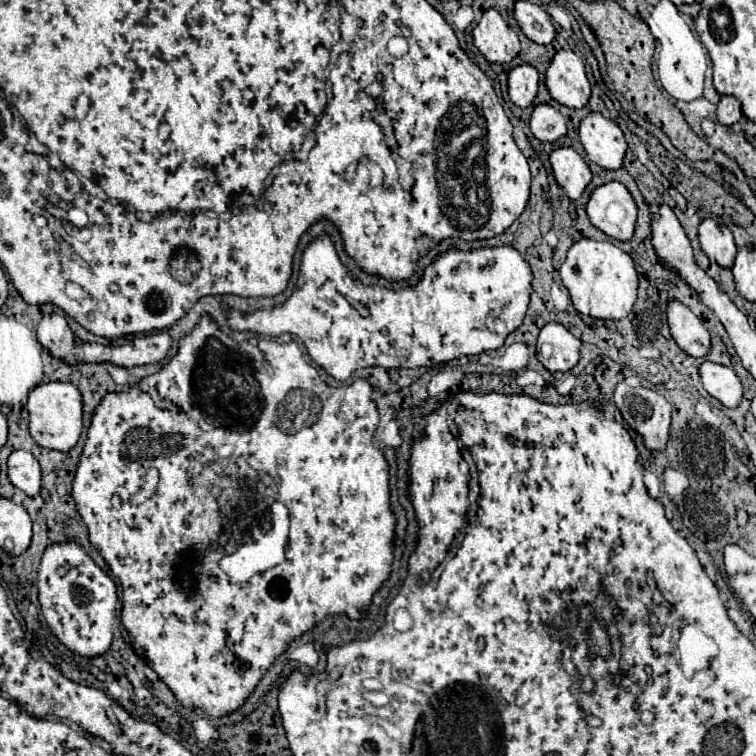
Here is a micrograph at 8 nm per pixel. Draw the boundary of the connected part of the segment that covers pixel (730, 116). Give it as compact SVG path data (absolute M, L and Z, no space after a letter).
M721 97L717 103L717 121L721 125L733 125L741 119L741 103L735 97Z

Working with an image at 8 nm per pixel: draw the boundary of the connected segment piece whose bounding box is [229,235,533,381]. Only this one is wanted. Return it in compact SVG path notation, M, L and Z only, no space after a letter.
M323 235L319 239L315 239L303 253L303 261L301 261L301 271L299 271L299 277L296 287L293 291L293 295L283 303L283 305L277 305L273 309L261 309L261 311L255 311L251 315L243 315L239 311L231 311L229 315L229 325L231 329L237 329L237 331L253 331L253 333L261 333L261 335L283 335L283 333L293 333L297 337L303 339L311 359L321 365L329 375L333 375L337 381L347 381L351 377L353 371L357 369L363 369L363 367L373 367L373 365L379 365L379 367L385 367L385 369L391 369L391 367L435 367L435 365L441 365L441 363L447 363L451 359L457 359L461 355L479 355L481 351L495 351L503 345L505 337L515 331L521 323L523 323L523 317L525 317L525 311L527 311L527 305L529 305L529 295L531 295L531 269L529 269L529 263L521 257L521 253L513 247L485 247L485 249L475 249L475 251L457 251L457 249L449 249L447 253L439 255L427 269L425 269L425 275L421 277L421 281L415 285L415 287L407 287L407 289L401 289L401 291L391 291L391 289L383 289L383 287L365 287L363 283L351 279L347 273L345 273L345 267L341 265L337 253L335 253L335 247L333 247L333 241L329 235Z

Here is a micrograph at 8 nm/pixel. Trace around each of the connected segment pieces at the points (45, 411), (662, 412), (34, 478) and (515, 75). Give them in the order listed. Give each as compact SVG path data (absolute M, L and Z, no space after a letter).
M41 383L33 393L29 393L29 429L31 437L47 449L57 449L57 451L69 451L75 447L79 441L79 435L83 431L83 421L81 421L81 393L75 385L71 383Z
M619 383L613 395L627 425L643 437L649 451L665 449L671 427L671 403L653 389Z
M13 451L9 455L9 481L27 497L37 497L41 489L41 467L31 451Z
M521 63L509 71L507 85L509 85L509 99L517 107L527 107L533 103L533 99L537 95L539 73L533 65Z

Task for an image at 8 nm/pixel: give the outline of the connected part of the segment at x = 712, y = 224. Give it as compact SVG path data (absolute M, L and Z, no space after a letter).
M705 219L699 225L699 243L705 255L721 267L731 267L737 255L733 233L715 219Z

